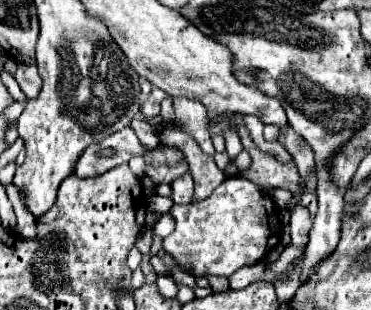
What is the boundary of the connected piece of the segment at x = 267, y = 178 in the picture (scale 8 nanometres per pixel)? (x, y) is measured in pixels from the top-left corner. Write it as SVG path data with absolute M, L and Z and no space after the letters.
M236 118L236 126L238 126L240 138L242 138L244 150L252 158L250 168L242 170L238 176L242 176L250 182L256 182L262 188L264 188L264 184L290 184L292 192L298 192L298 190L314 192L316 190L316 168L306 176L306 182L300 182L300 172L298 172L294 160L284 164L276 156L258 150L256 144L252 142L252 138L244 132L244 126L242 126L240 118Z

